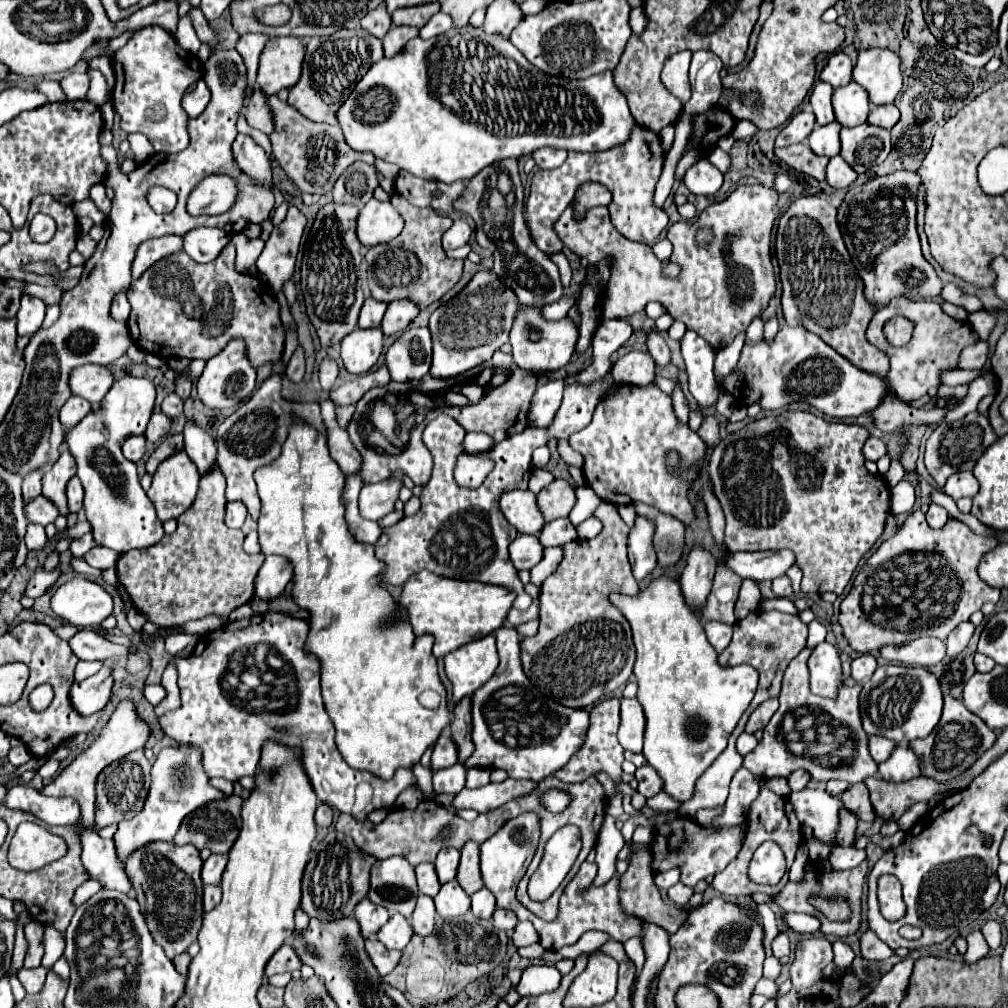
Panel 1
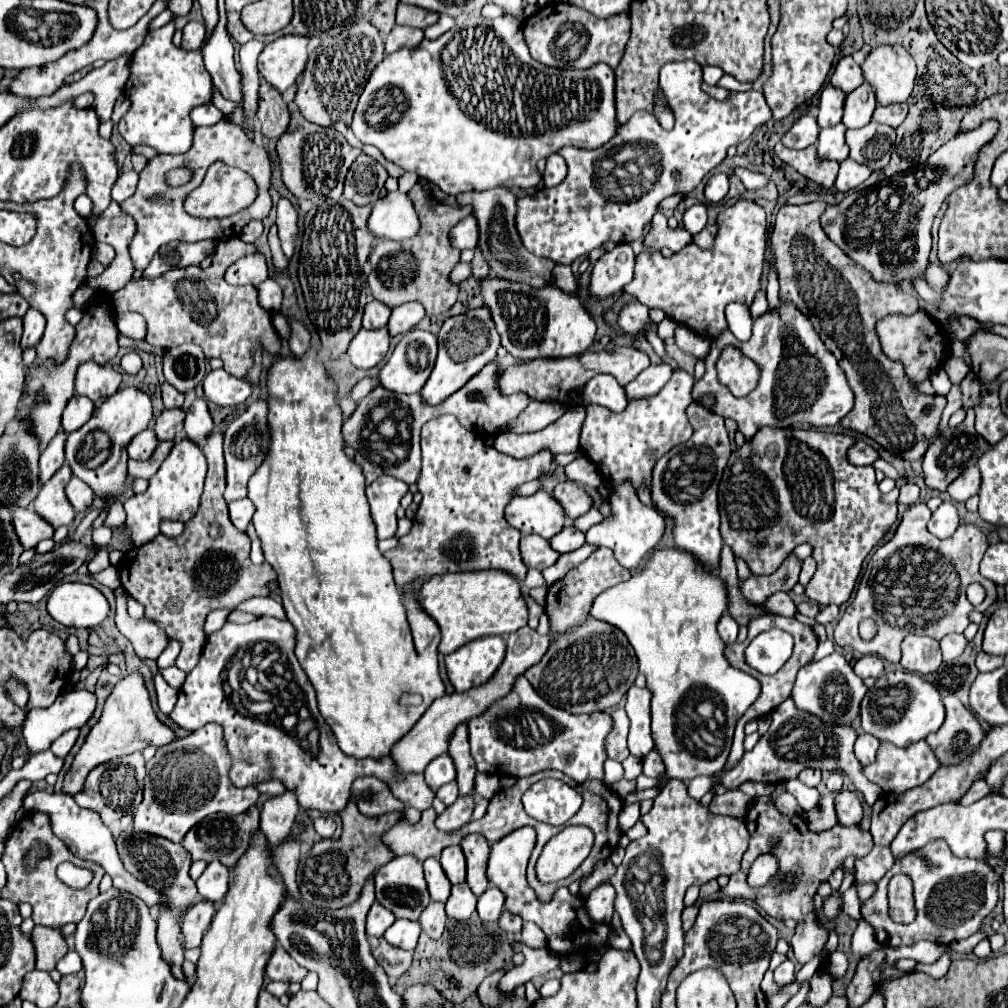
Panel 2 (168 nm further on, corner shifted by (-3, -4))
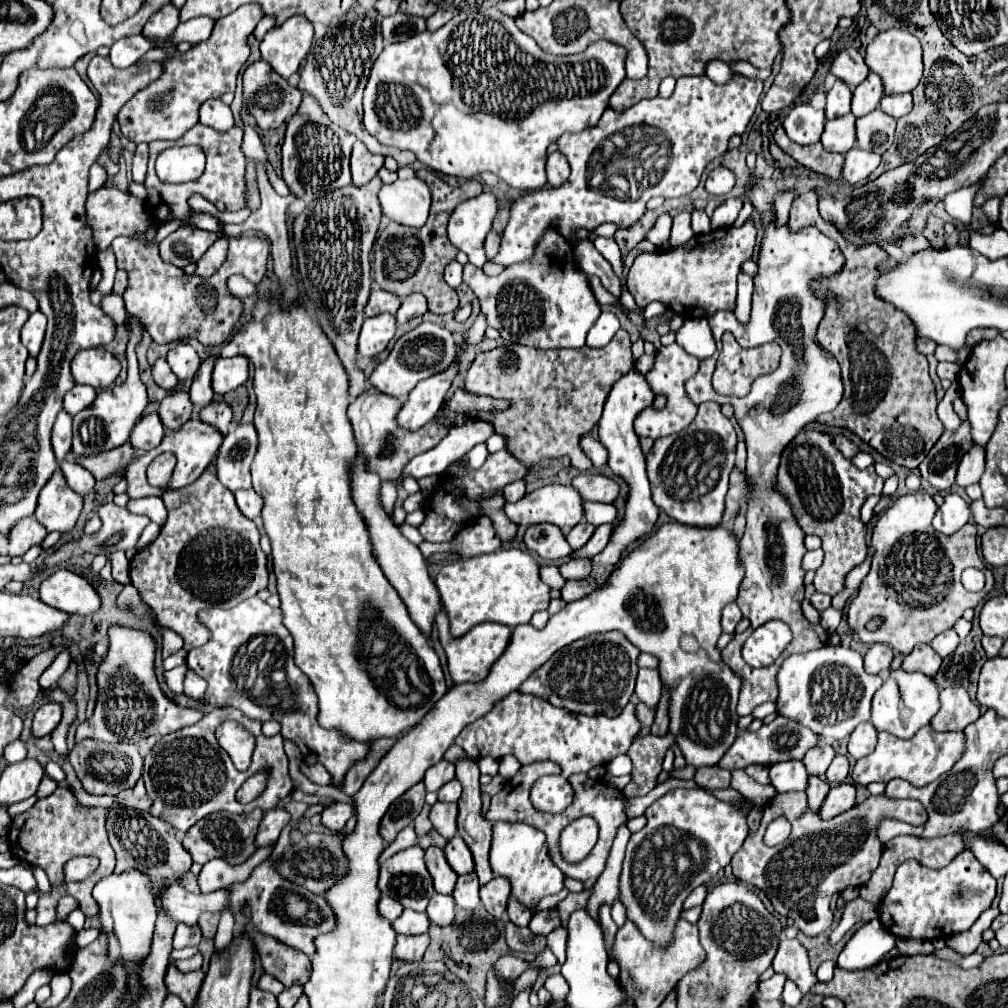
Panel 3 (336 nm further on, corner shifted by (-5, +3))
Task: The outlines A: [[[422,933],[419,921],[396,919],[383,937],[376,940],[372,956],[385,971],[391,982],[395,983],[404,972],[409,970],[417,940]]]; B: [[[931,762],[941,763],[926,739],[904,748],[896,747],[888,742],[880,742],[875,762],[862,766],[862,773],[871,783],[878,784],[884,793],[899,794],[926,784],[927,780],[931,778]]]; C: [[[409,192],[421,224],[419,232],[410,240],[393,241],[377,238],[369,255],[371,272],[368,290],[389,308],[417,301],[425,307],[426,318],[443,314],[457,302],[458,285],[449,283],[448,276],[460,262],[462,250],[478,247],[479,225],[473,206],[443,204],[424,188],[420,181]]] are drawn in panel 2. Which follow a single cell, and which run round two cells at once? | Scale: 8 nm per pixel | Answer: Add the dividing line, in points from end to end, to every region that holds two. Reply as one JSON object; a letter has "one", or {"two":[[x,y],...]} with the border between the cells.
{"A":{"two":[[383,937],[397,947],[413,950]]},"B":"one","C":{"two":[[473,213],[468,213],[462,217],[448,231],[449,241],[460,250]]}}

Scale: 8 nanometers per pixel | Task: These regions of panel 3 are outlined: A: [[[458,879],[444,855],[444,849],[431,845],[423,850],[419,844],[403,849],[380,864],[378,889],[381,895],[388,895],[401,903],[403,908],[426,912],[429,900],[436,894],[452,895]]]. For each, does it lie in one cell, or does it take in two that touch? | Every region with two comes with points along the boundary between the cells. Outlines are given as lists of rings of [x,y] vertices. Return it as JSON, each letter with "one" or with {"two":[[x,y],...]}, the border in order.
{"A":{"two":[[425,851],[423,853],[423,860],[436,892]]}}

